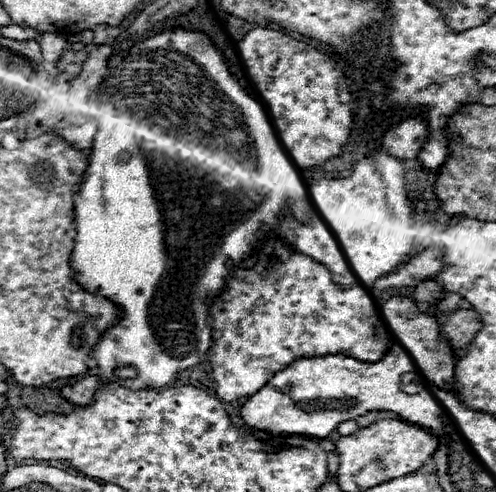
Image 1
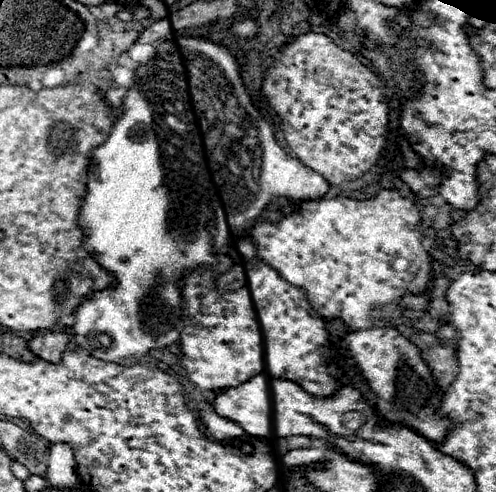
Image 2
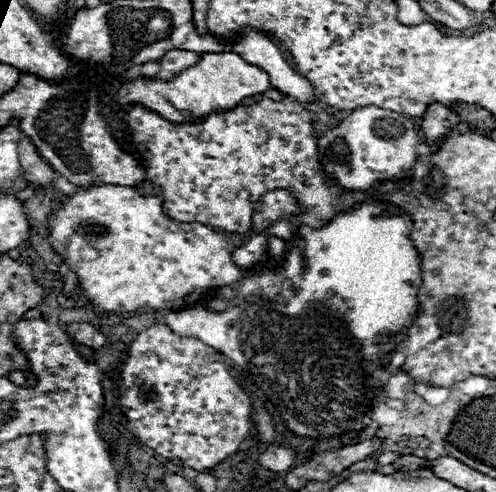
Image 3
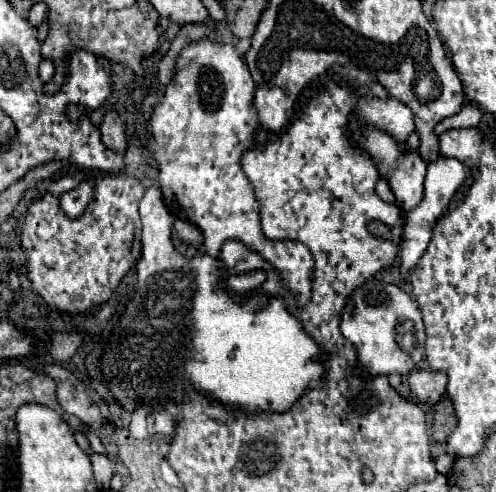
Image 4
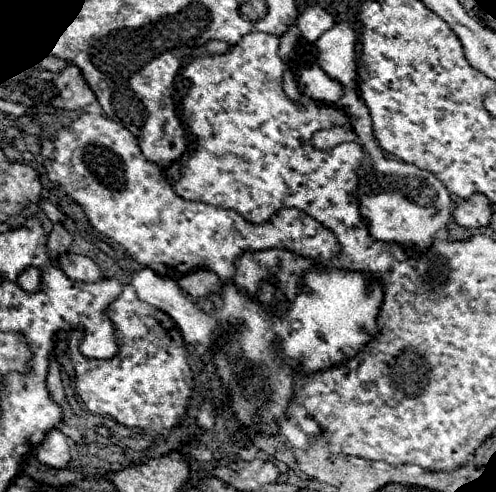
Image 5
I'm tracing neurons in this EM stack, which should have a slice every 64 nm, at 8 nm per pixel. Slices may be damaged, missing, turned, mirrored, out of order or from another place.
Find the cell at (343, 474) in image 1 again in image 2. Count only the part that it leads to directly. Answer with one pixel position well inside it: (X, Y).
(313, 480)

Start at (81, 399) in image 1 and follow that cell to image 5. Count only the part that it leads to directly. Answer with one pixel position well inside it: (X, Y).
(475, 212)

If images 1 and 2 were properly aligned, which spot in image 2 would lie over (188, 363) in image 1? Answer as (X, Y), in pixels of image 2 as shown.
(164, 345)

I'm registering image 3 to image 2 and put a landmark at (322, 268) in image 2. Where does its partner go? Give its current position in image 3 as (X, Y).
(163, 239)

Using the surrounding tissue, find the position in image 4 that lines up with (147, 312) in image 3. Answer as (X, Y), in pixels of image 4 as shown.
(151, 174)

